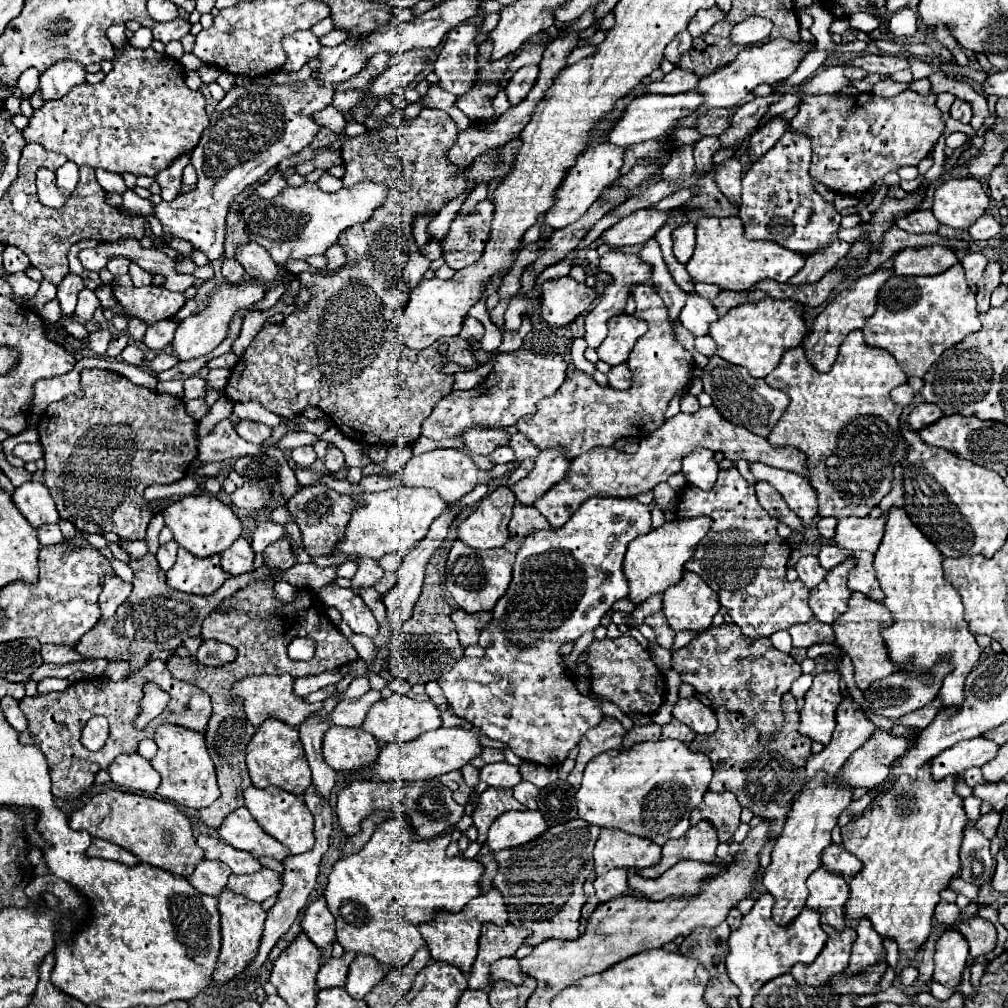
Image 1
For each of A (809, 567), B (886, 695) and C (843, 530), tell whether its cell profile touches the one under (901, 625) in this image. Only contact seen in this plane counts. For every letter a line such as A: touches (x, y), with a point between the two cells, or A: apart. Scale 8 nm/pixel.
A: apart
B: touches (931, 675)
C: touches (883, 533)

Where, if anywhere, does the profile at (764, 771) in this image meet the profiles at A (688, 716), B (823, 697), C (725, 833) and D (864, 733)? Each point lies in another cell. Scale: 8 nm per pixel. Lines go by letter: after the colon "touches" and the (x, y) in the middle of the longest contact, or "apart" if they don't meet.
A: touches (715, 728)
B: touches (799, 732)
C: touches (731, 793)
D: touches (805, 766)

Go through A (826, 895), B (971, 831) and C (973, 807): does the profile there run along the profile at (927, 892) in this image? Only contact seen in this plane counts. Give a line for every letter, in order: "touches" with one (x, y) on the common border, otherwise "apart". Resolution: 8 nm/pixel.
A: touches (845, 901)
B: touches (959, 847)
C: touches (964, 810)

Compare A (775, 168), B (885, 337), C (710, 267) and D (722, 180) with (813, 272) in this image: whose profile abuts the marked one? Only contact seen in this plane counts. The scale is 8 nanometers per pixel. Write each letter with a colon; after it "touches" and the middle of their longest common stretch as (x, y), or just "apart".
A: touches (821, 248)
B: apart
C: touches (797, 271)
D: apart

